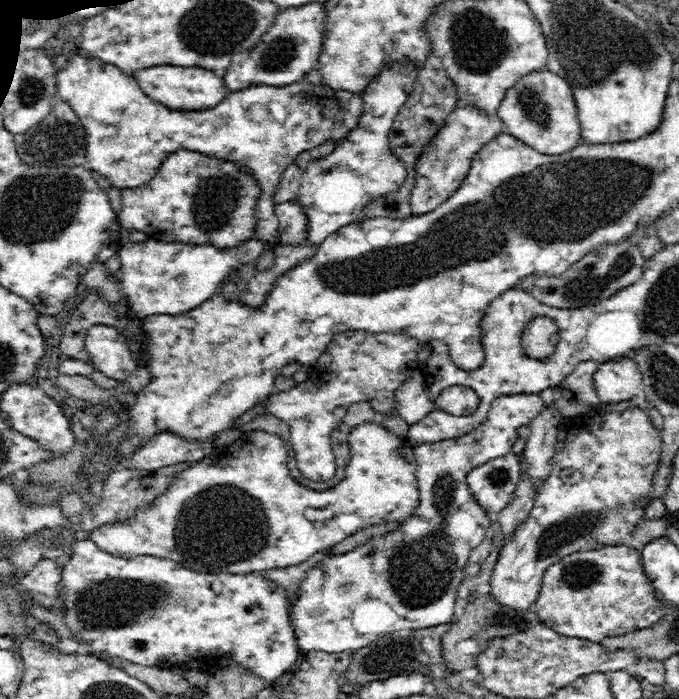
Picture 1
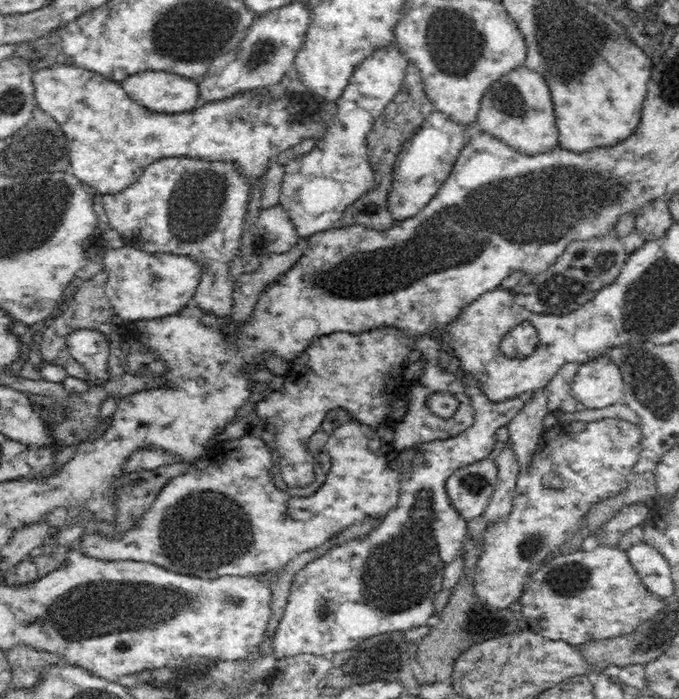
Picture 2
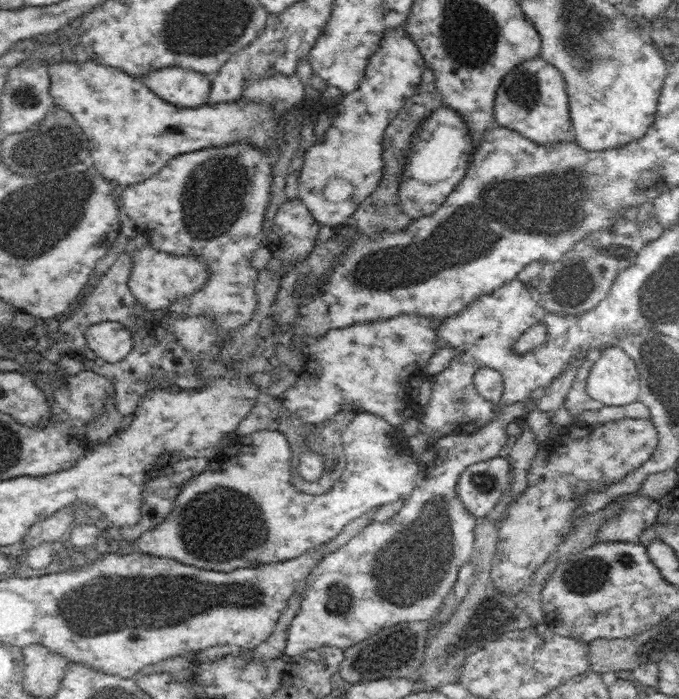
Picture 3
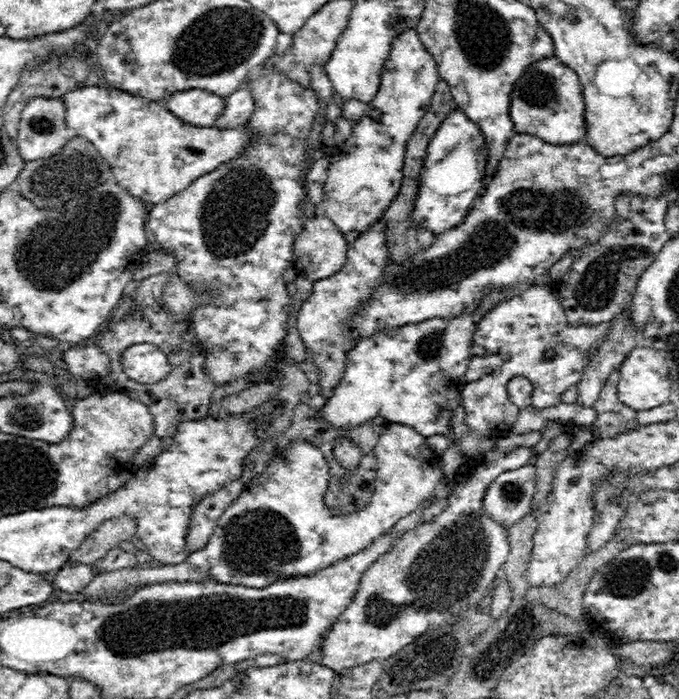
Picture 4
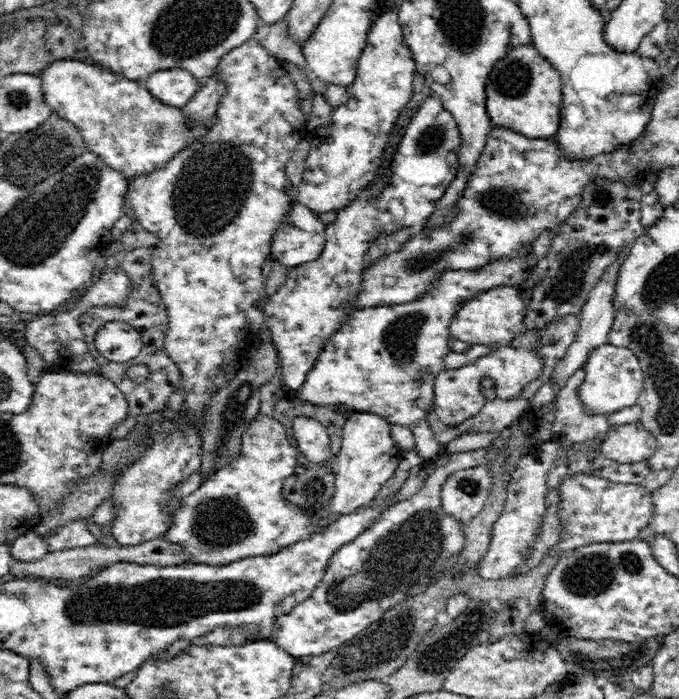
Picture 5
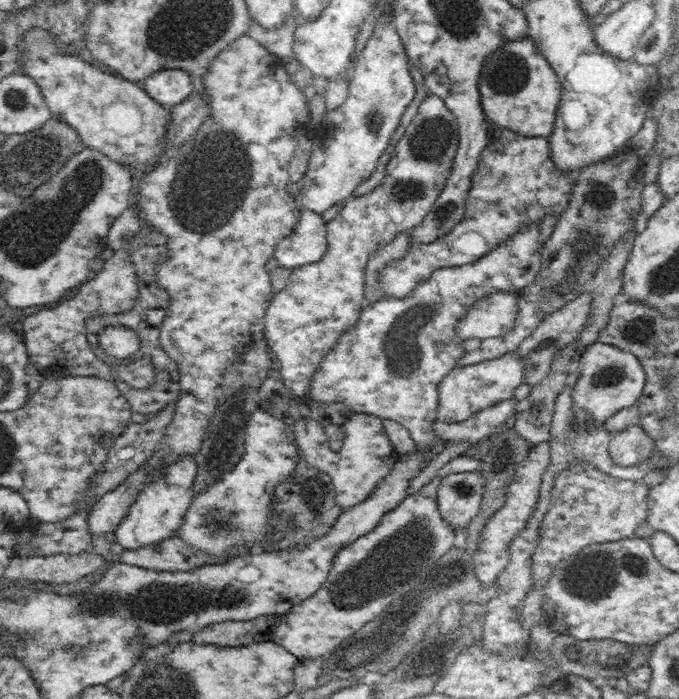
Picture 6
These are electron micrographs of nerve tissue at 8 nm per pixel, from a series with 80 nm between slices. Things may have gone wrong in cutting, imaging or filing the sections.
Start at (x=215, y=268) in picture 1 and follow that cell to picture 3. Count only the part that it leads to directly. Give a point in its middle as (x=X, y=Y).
(x=157, y=281)

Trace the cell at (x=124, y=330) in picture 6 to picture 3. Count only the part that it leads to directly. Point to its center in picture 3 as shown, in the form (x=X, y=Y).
(x=112, y=341)

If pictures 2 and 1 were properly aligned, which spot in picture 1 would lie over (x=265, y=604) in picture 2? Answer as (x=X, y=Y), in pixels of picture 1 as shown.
(x=281, y=599)

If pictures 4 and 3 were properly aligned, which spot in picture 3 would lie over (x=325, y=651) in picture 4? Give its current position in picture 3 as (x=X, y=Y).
(x=283, y=636)

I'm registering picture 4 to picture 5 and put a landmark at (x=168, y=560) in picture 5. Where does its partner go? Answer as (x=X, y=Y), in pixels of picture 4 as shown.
(x=207, y=580)

